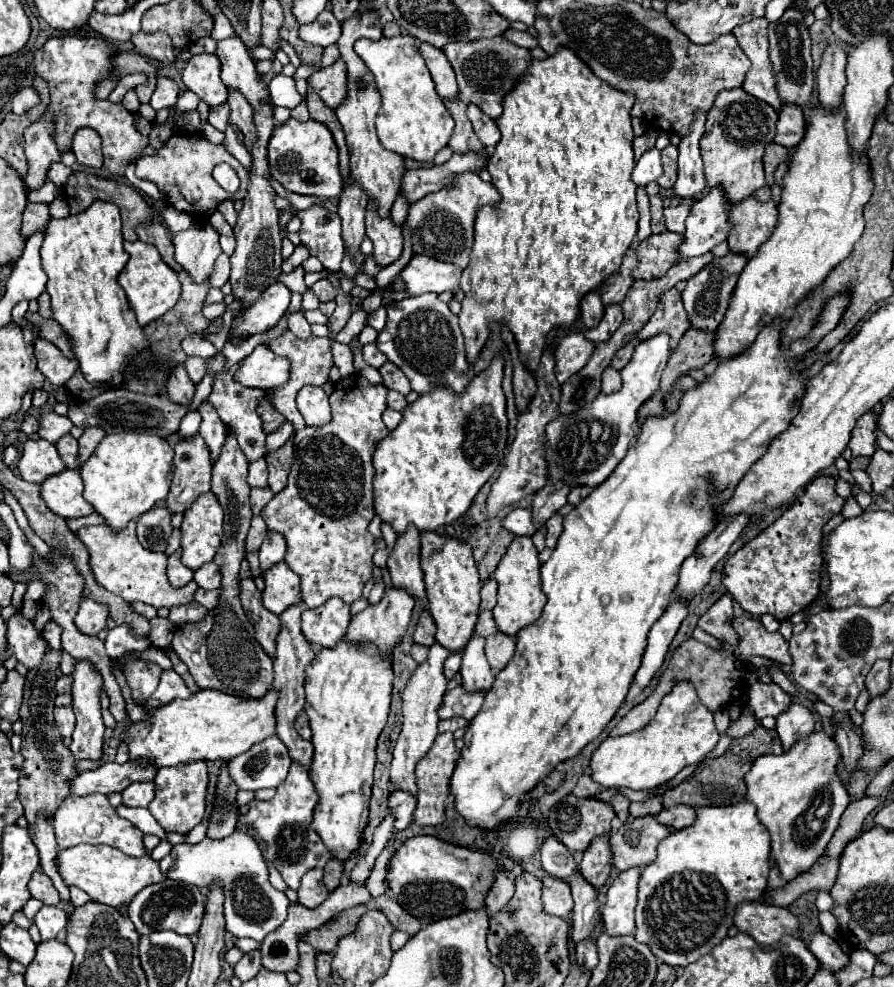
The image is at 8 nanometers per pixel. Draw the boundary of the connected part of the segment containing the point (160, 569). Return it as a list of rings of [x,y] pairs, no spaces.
[[[130,522],[124,532],[112,534],[108,526],[84,526],[76,532],[76,536],[84,542],[90,554],[90,568],[96,578],[96,582],[106,588],[108,592],[124,598],[126,602],[144,602],[154,608],[172,608],[180,604],[192,602],[192,596],[196,592],[196,582],[190,582],[184,588],[172,588],[166,578],[166,554],[162,552],[148,552],[144,550],[136,540],[136,524]]]

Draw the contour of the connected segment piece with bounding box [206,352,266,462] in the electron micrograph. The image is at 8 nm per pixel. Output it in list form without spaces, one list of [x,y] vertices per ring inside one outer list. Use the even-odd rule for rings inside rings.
[[[218,352],[216,356],[208,358],[208,370],[212,372],[218,372],[218,378],[214,382],[214,388],[212,388],[212,394],[208,398],[208,402],[214,406],[214,410],[218,412],[220,420],[224,422],[228,434],[234,432],[234,438],[238,442],[238,446],[242,448],[242,452],[246,454],[246,458],[252,462],[252,460],[258,460],[266,454],[266,448],[264,448],[264,440],[266,440],[266,434],[262,430],[262,420],[260,416],[256,414],[256,406],[258,402],[264,398],[264,390],[260,388],[246,388],[246,386],[240,386],[238,382],[232,380],[232,370],[230,372],[222,372],[224,368],[224,356]]]

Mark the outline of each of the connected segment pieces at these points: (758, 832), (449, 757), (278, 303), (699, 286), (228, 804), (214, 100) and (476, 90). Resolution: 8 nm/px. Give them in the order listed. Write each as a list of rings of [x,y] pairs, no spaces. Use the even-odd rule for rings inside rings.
[[[742,800],[732,806],[722,808],[696,808],[696,818],[692,826],[672,832],[664,842],[658,846],[656,862],[652,862],[648,868],[628,868],[618,874],[618,878],[610,884],[606,894],[606,904],[602,908],[602,920],[604,930],[610,936],[624,936],[635,932],[635,908],[636,908],[636,940],[650,946],[652,954],[674,966],[674,968],[686,968],[688,964],[696,962],[704,954],[708,954],[716,944],[720,944],[732,926],[736,906],[746,900],[760,900],[766,884],[768,884],[768,872],[770,872],[770,834],[766,826],[756,816],[756,806],[752,802]]]
[[[450,732],[438,734],[432,750],[416,764],[416,786],[418,786],[418,806],[414,810],[414,822],[418,826],[438,826],[446,820],[446,798],[450,794],[450,778],[456,768],[460,752],[454,746],[454,736]]]
[[[274,282],[260,294],[256,302],[252,302],[232,320],[232,334],[238,338],[250,338],[254,334],[274,328],[288,304],[290,290],[284,284]]]
[[[728,252],[726,256],[722,258],[714,258],[712,262],[708,262],[698,274],[694,274],[684,292],[682,292],[682,300],[684,300],[684,308],[688,312],[688,318],[692,322],[694,328],[698,330],[716,330],[728,310],[728,304],[730,304],[730,298],[732,298],[732,292],[736,288],[736,282],[738,282],[738,276],[740,272],[744,270],[746,266],[746,258],[740,256],[740,254],[732,254]]]
[[[224,762],[220,766],[220,774],[218,774],[214,810],[208,816],[208,830],[206,830],[208,838],[220,840],[234,832],[236,814],[238,814],[236,792],[238,792],[238,786],[236,786],[236,782],[232,782],[232,778],[228,778],[228,762]]]
[[[214,54],[192,56],[182,80],[186,88],[198,94],[208,106],[220,106],[226,102],[226,86],[220,80],[220,60]]]
[[[502,36],[496,38],[480,38],[480,40],[466,40],[466,42],[450,42],[442,48],[448,62],[452,64],[460,88],[460,98],[470,104],[476,104],[484,114],[496,118],[502,114],[502,100],[514,88],[520,76],[528,70],[532,60],[528,48],[520,48],[508,42]]]

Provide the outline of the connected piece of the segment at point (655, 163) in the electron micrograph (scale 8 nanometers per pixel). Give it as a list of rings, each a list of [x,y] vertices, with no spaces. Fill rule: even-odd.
[[[652,148],[648,150],[638,162],[632,172],[632,182],[638,186],[646,186],[648,182],[656,180],[662,174],[662,162],[660,162],[660,150]]]

